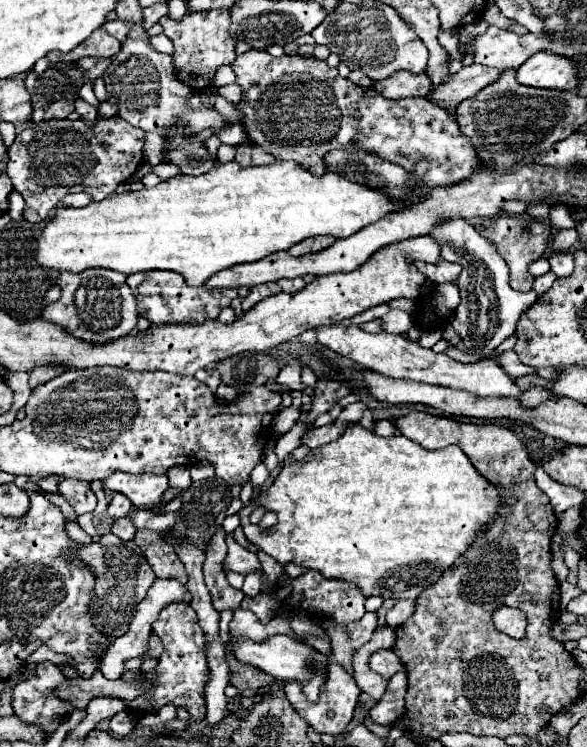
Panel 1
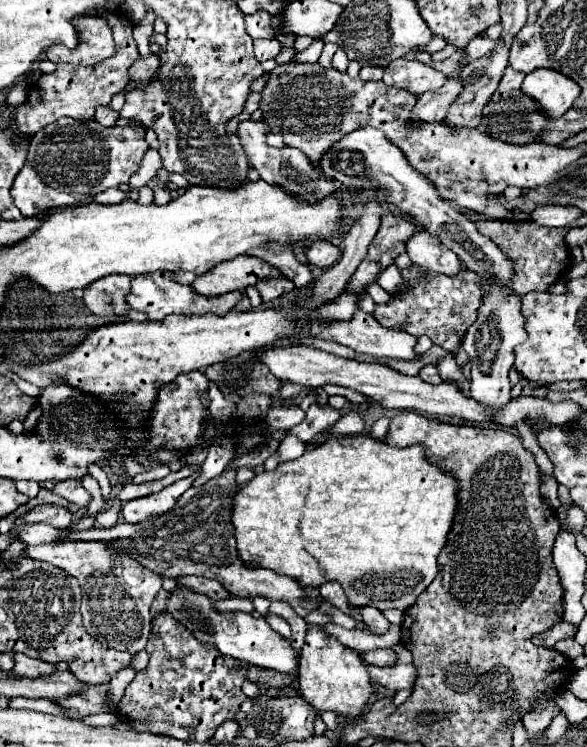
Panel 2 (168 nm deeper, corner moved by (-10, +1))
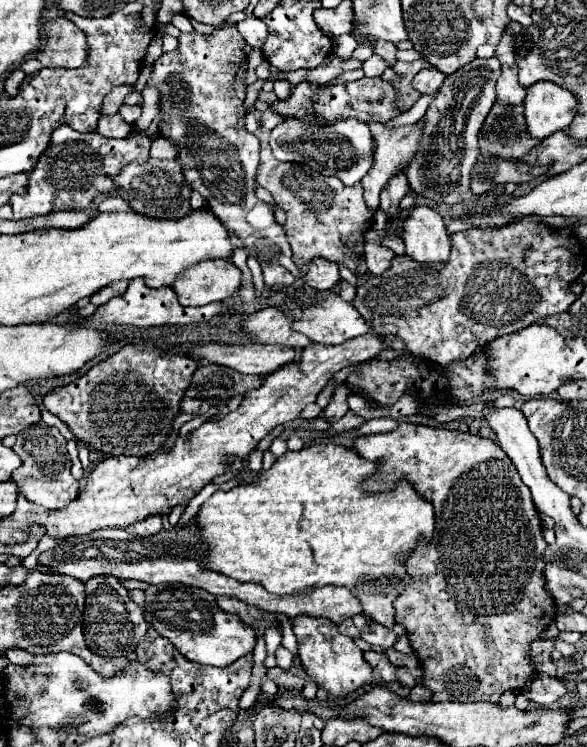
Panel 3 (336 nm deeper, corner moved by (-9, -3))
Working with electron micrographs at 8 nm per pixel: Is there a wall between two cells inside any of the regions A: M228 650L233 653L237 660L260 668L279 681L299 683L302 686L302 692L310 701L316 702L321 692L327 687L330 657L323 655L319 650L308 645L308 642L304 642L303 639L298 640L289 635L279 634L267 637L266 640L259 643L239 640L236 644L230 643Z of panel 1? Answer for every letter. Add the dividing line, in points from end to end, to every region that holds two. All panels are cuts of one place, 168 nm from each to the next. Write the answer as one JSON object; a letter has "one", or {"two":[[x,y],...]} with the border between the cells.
{"A":"one"}

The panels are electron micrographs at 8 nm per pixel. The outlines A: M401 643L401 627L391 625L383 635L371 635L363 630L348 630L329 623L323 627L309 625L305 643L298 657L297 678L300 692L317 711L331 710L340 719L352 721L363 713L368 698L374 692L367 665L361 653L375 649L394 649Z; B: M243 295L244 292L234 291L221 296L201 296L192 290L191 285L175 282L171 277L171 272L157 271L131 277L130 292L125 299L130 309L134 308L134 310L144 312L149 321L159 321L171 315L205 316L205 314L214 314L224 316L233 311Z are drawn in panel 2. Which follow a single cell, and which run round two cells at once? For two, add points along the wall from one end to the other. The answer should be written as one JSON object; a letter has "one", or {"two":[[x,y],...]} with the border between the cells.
{"A":{"two":[[322,628],[337,637],[345,645],[352,647],[360,653]]},"B":"one"}

